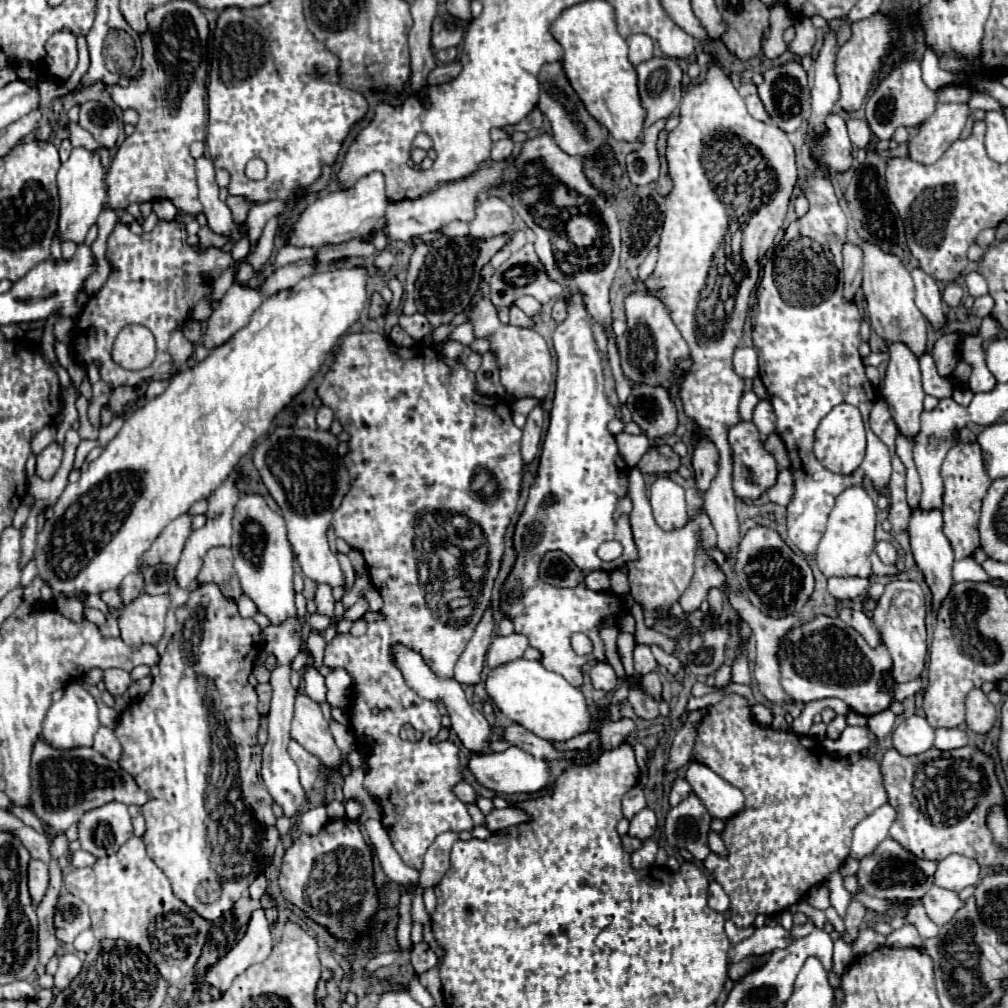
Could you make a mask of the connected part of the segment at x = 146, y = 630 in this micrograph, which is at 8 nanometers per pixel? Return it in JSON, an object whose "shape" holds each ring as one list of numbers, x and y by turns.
{"shape":[[143,594,133,604,125,606,119,616,121,640,127,646,139,648,143,644,157,644,163,636,163,622,169,610,171,598,169,594,151,596]]}

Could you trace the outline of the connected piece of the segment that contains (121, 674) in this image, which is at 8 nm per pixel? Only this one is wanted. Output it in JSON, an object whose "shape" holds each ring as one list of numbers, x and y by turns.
{"shape":[[111,668,111,670,105,670,103,672,103,682,105,682,105,688,111,696,121,696,129,684,131,684,131,676,129,672,125,670,117,670,117,668]]}

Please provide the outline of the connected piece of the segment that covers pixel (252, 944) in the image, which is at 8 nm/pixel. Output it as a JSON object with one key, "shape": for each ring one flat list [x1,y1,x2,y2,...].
{"shape":[[255,910,241,942,233,950,229,950,215,966,211,966,211,970,207,970,207,978,203,978,203,982,219,990,227,990,235,976,245,972,249,966,263,962,269,954,271,954,271,930,267,926,259,926]]}

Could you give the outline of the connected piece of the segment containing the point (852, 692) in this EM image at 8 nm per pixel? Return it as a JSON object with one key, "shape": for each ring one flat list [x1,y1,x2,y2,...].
{"shape":[[815,616,801,628,791,630,791,634,783,638,783,650,779,652,779,656,783,658,783,688,797,702,839,698,853,712,865,718,887,710,891,704,889,690,879,684,879,680,885,674,891,674,893,668,887,646,879,640,879,646,871,648,865,638,851,626,847,626,841,618]]}

